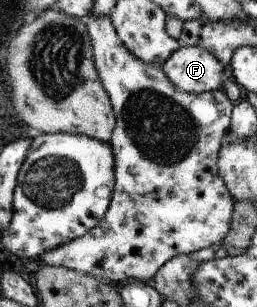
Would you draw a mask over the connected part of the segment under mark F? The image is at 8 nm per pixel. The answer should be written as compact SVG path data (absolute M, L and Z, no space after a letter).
M184 46L162 65L166 75L186 93L201 94L222 89L228 68L210 51L196 46Z

